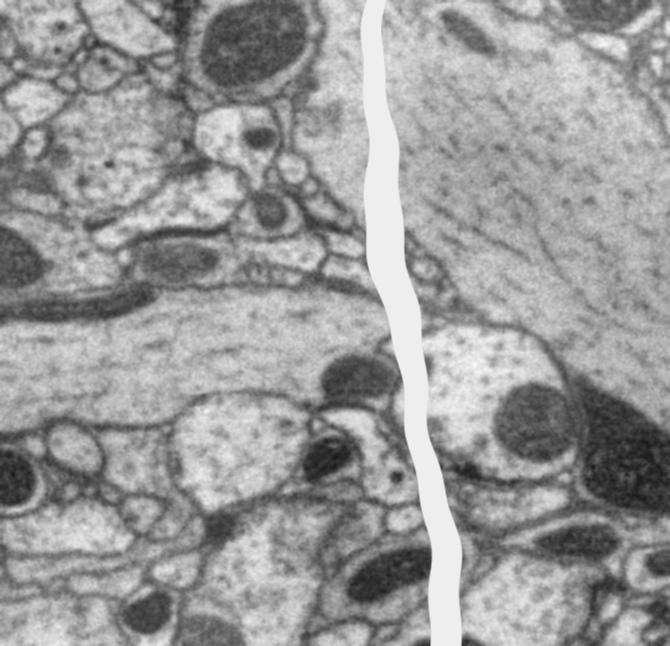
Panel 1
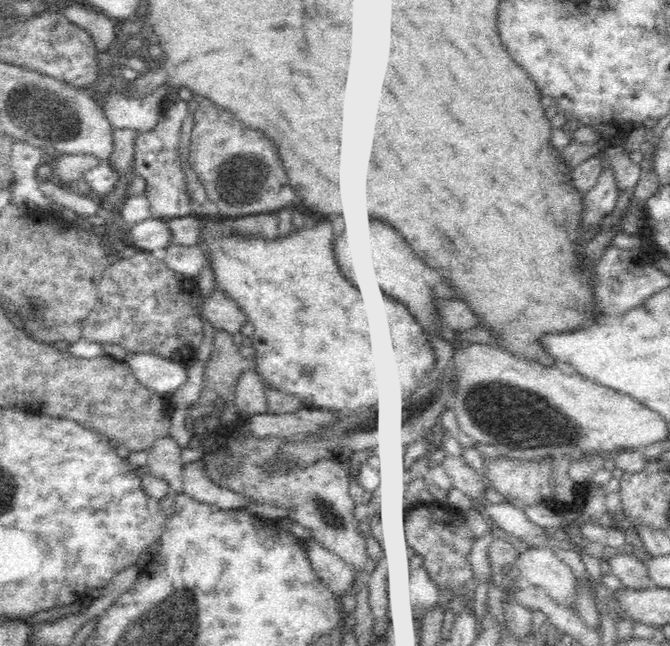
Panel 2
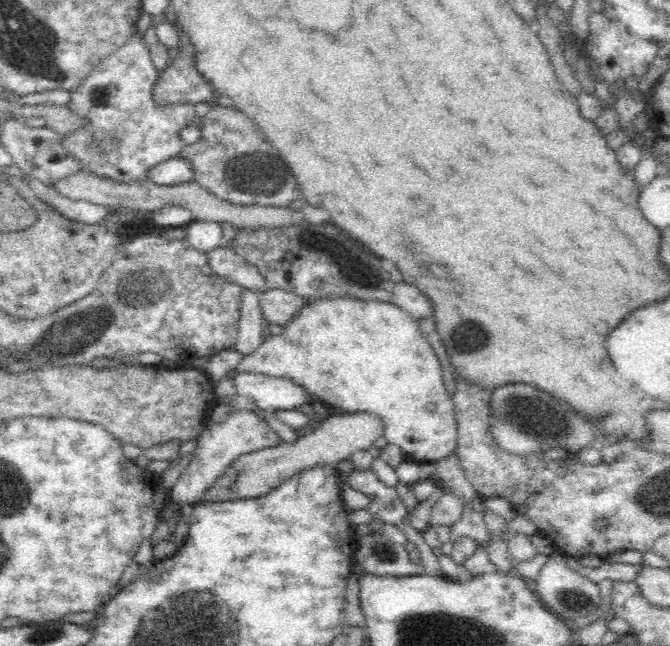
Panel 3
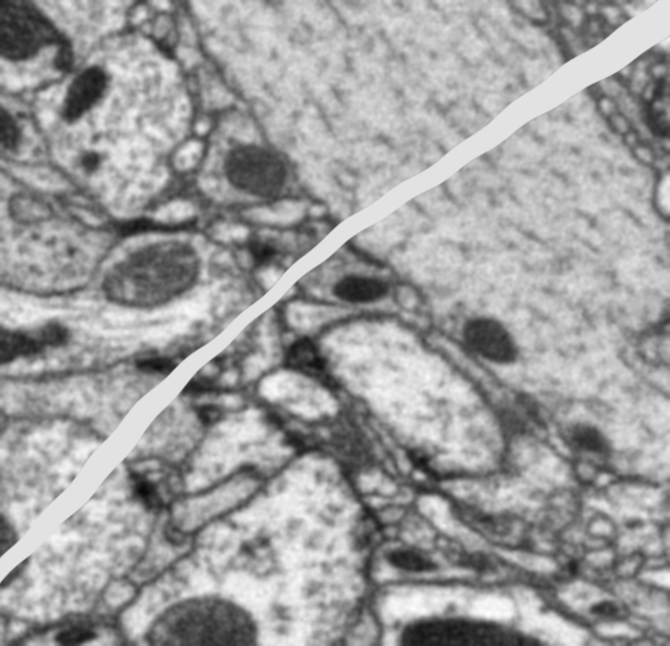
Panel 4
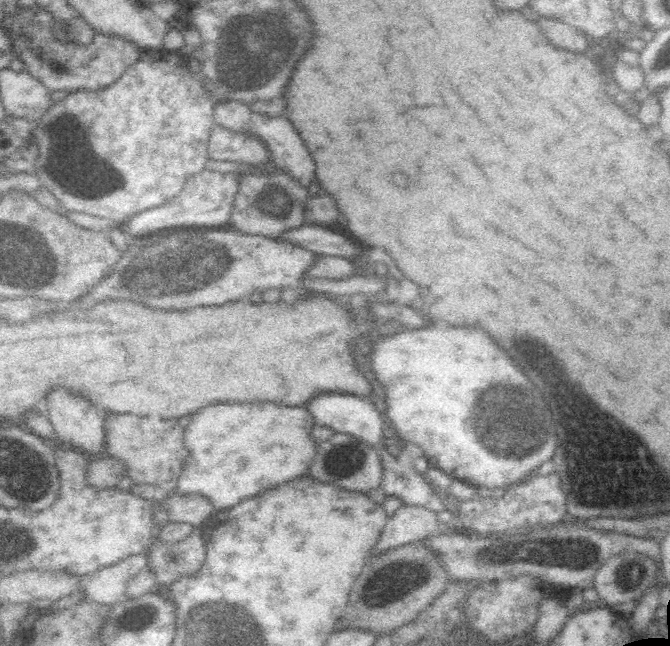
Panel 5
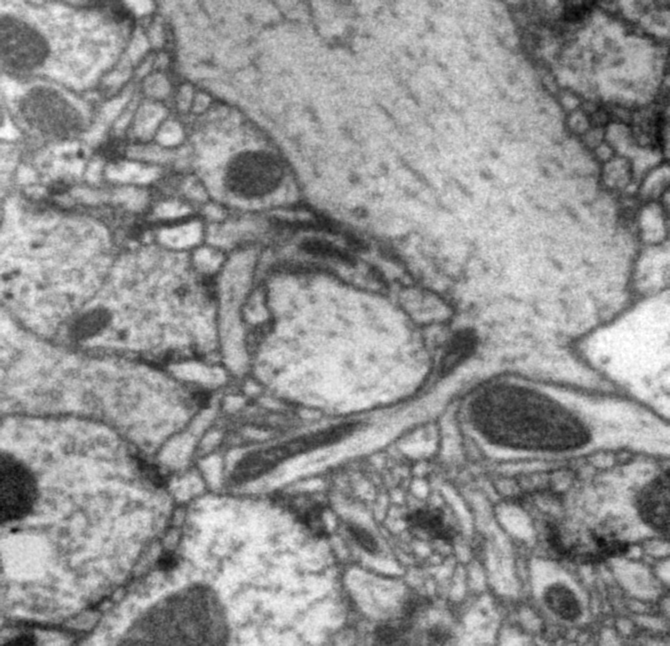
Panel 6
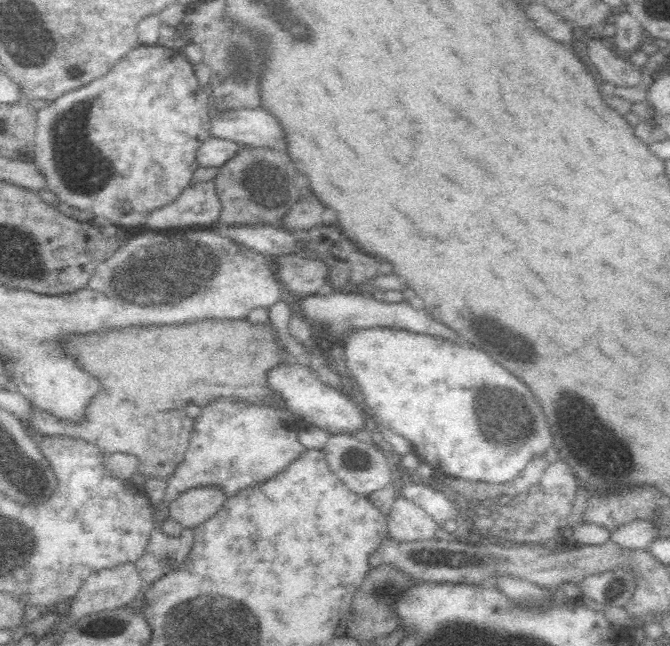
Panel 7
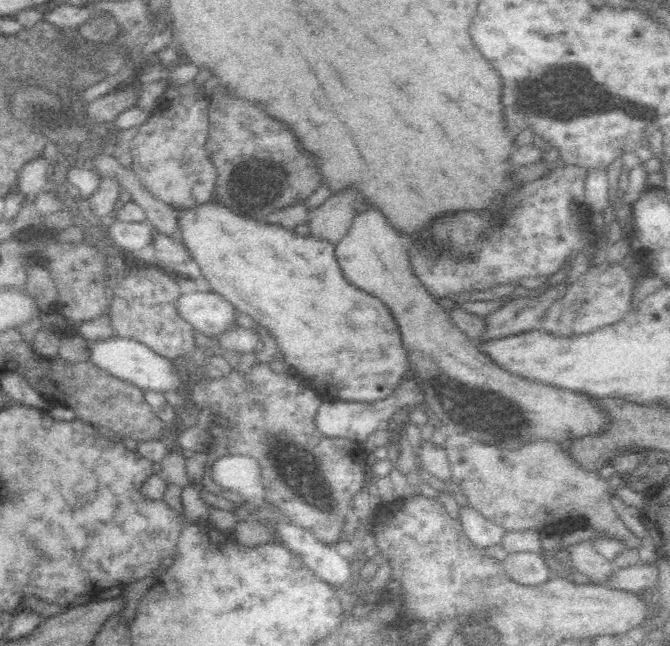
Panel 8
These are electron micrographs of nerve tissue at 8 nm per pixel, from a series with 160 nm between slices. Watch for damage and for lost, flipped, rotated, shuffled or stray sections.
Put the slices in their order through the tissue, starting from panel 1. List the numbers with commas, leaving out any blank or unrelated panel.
1, 5, 7, 4, 3, 6, 2, 8

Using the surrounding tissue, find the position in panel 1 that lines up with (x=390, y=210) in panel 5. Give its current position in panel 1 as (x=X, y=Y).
(x=408, y=209)

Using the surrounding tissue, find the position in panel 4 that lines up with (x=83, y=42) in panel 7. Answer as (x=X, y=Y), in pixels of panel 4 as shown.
(x=73, y=31)

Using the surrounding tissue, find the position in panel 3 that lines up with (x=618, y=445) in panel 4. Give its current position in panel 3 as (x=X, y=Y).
(x=610, y=436)

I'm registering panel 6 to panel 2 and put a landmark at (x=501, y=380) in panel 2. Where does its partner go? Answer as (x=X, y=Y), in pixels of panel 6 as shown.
(x=489, y=380)

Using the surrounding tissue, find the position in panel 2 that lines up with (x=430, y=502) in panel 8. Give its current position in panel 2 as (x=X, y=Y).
(x=440, y=502)

